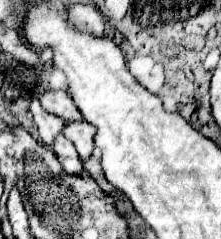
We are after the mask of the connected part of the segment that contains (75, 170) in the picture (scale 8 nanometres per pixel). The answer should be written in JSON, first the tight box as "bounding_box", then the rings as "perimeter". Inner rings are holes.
{"bounding_box":[54,136,84,174],"perimeter":[[[64,136],[58,138],[58,142],[54,142],[54,152],[58,156],[58,162],[62,164],[62,168],[68,172],[68,174],[80,174],[84,170],[82,166],[82,160],[74,148],[74,144],[70,140],[66,140]]]}

